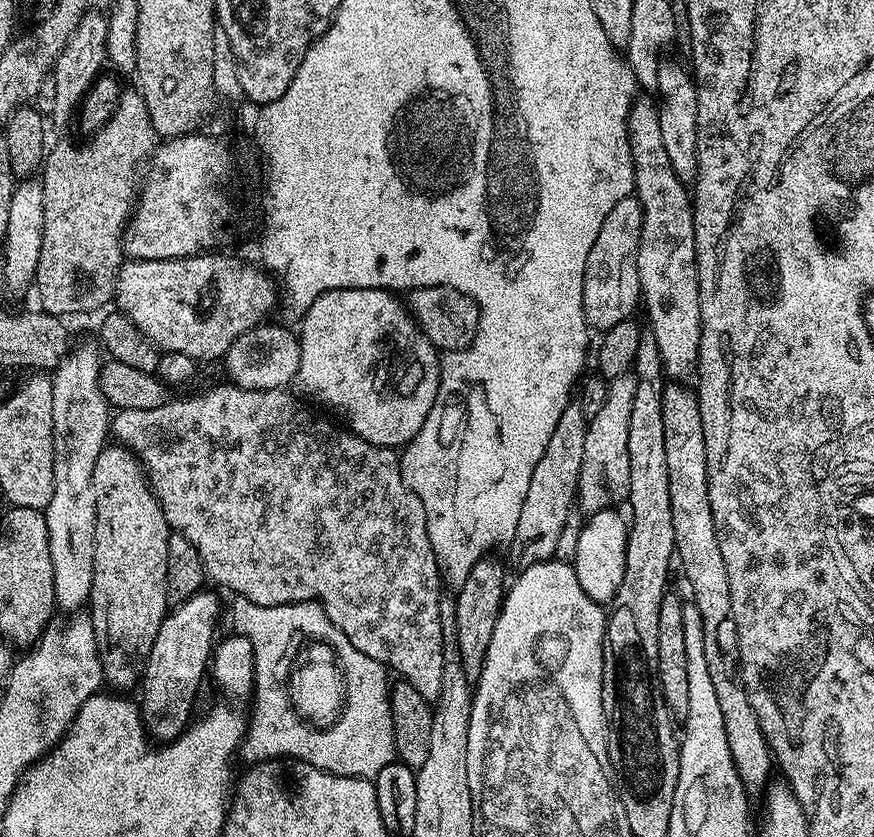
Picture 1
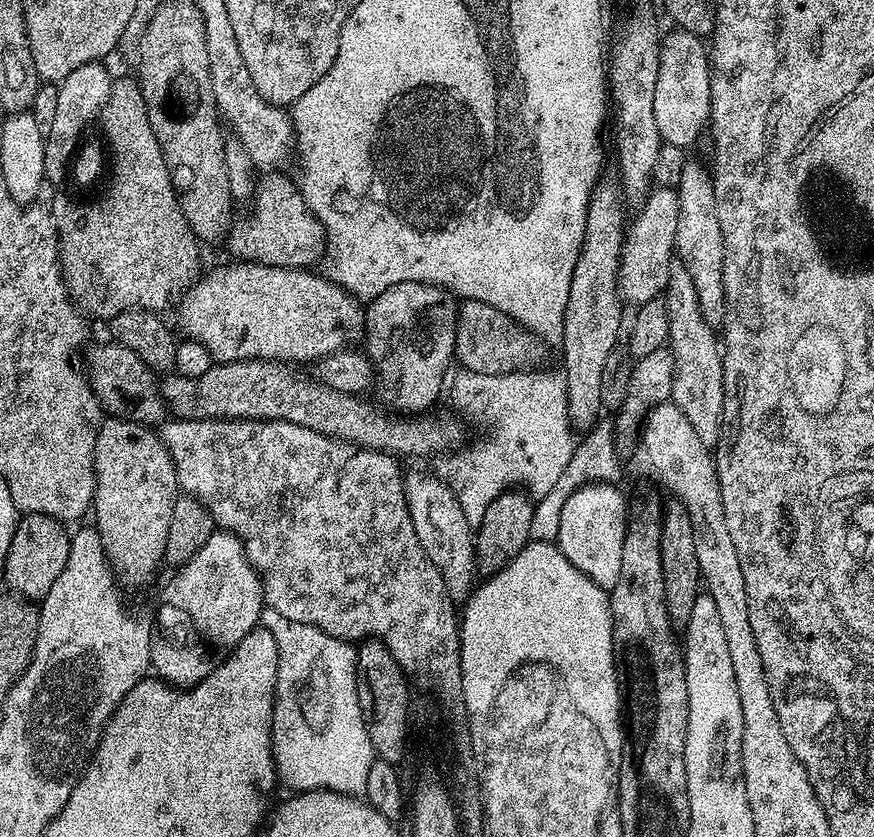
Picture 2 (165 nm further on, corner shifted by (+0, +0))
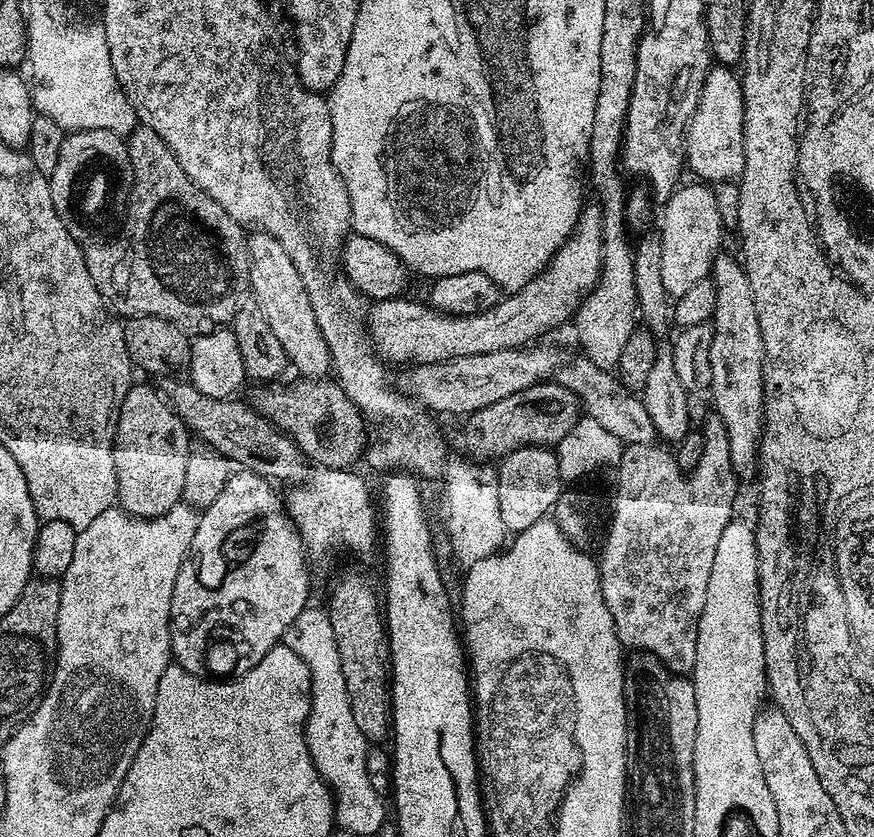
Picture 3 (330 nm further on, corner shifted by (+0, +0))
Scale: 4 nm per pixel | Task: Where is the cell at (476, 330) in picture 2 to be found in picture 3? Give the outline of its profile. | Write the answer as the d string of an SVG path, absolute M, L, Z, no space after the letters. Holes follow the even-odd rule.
M586 358L579 359L570 361L568 368L561 367L558 380L567 386L570 394L580 399L581 409L586 413L587 419L596 420L604 429L610 430L613 439L621 445L653 443L657 439L656 430L641 397L625 386L619 375L613 374L607 368L594 366L594 362Z

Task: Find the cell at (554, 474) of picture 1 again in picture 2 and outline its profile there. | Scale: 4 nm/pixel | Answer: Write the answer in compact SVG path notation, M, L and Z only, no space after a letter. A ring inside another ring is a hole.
M601 179L597 183L595 192L592 193L592 200L588 203L588 218L586 220L586 234L582 242L582 250L578 258L578 266L574 268L574 278L570 284L570 298L566 304L566 314L564 315L564 334L562 337L562 349L564 348L564 369L562 375L564 377L564 385L568 388L568 410L574 421L575 427L581 430L589 430L595 427L597 421L601 419L602 405L600 402L600 395L602 394L602 370L606 367L606 357L610 354L610 350L618 347L619 338L622 336L622 328L620 332L620 323L624 320L625 309L622 307L620 299L620 283L618 282L618 274L620 273L620 255L622 254L622 246L624 245L624 233L626 231L626 216L624 220L624 212L626 213L626 201L622 195L622 189L615 179L607 180Z

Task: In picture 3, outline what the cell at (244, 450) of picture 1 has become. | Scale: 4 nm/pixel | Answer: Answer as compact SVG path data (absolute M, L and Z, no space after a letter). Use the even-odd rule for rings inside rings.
M317 467L304 480L292 488L293 492L286 496L286 511L305 549L316 556L323 552L336 552L345 548L348 552L368 552L378 544L378 508L372 505L372 492L368 484L356 473L347 468Z

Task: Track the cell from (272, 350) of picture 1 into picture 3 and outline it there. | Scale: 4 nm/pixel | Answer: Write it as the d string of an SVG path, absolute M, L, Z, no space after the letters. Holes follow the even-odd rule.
M525 346L510 350L494 350L494 354L470 354L462 358L454 358L437 364L413 364L407 369L404 376L403 391L417 404L423 406L433 414L449 412L452 416L467 417L470 412L477 412L486 406L494 406L494 402L502 398L510 398L510 394L518 394L535 384L545 383L548 376L557 371L561 363L560 356L552 348L536 348L540 346Z

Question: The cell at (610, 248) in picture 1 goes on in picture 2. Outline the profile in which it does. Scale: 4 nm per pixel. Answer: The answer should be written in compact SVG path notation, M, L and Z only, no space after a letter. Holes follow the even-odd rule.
M653 187L648 193L644 207L633 216L636 217L633 220L631 217L624 233L618 282L621 301L625 305L639 306L651 300L661 299L668 290L668 279L674 267L676 235L680 218L678 194L675 187Z

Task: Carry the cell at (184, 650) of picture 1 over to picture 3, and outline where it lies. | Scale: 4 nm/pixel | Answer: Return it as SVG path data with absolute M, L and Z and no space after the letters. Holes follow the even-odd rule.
M247 470L233 471L228 477L226 486L222 486L222 494L218 494L217 500L210 502L210 506L199 513L200 521L196 527L194 542L190 542L188 557L182 562L182 570L178 570L178 582L174 586L174 598L170 606L170 614L172 615L172 660L182 665L190 674L199 676L207 673L208 628L200 620L194 621L193 624L187 624L184 621L184 616L213 616L214 619L220 620L220 625L217 626L216 632L218 635L224 636L225 642L233 648L232 654L236 658L237 668L235 671L243 674L249 672L254 666L258 666L258 662L262 662L262 658L266 658L268 651L275 644L283 641L286 630L304 612L305 608L309 607L308 591L311 590L312 584L308 581L308 564L304 561L306 549L296 532L296 528L292 524L292 519L287 514L285 501L272 487L274 487L273 481L267 476L260 476L256 472L249 472Z

